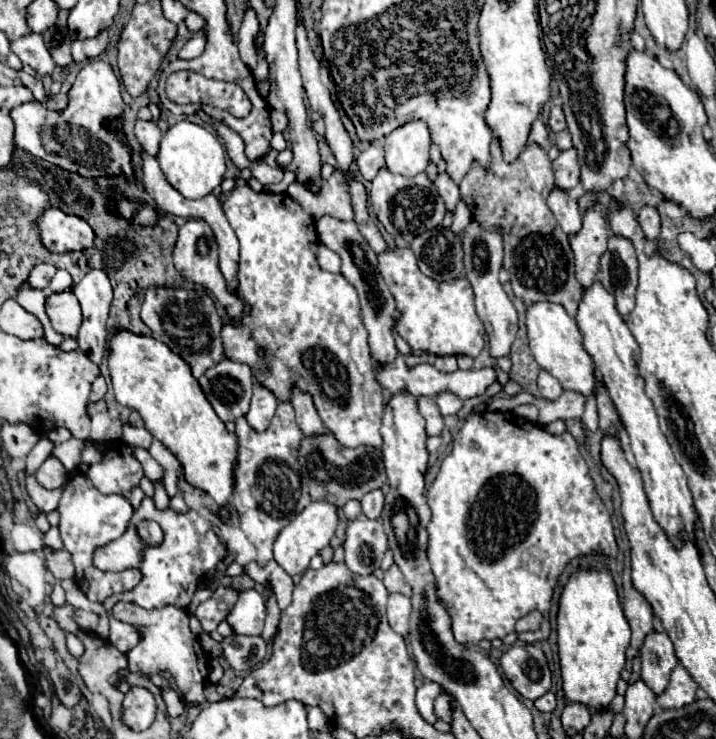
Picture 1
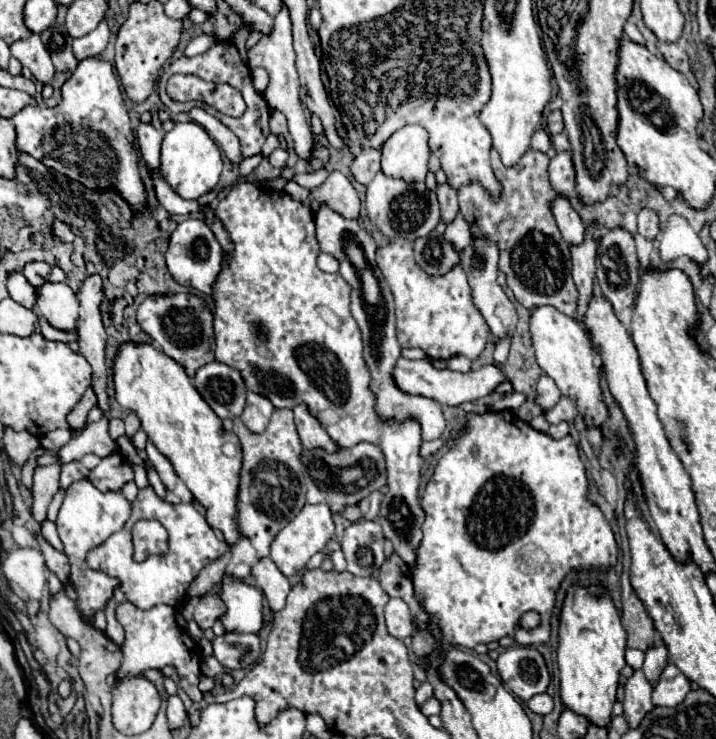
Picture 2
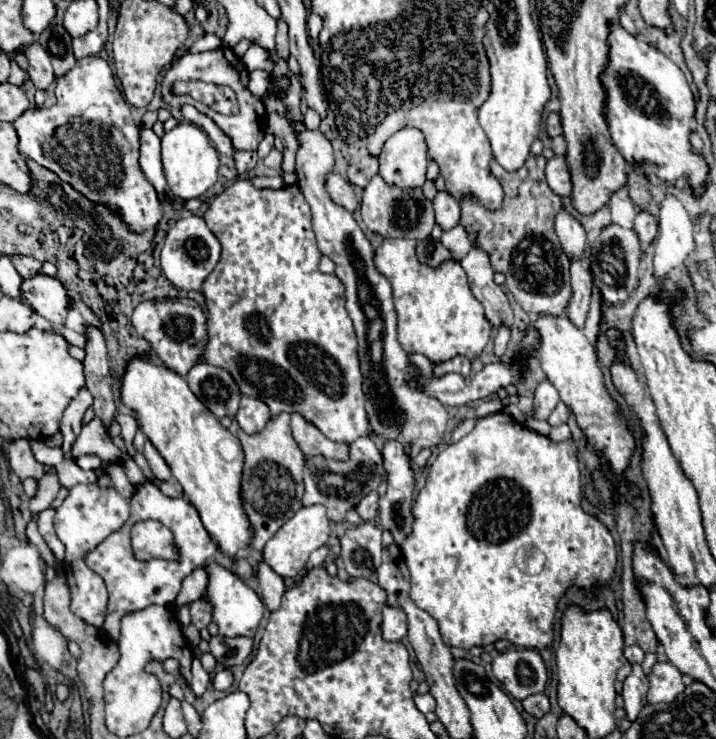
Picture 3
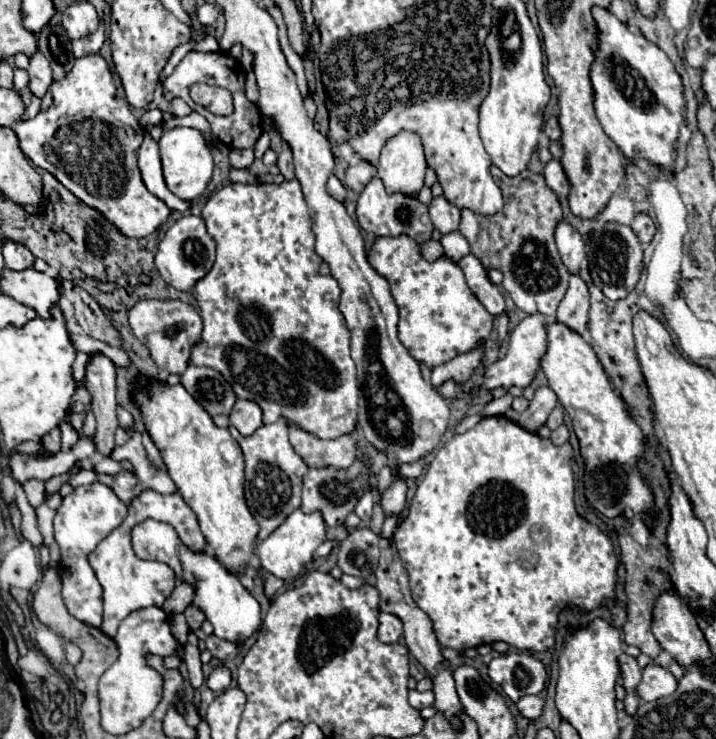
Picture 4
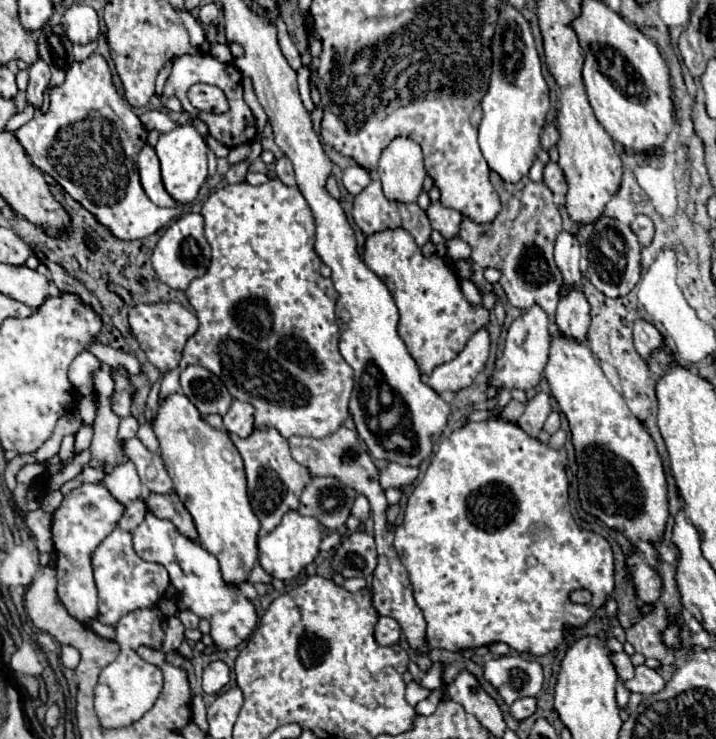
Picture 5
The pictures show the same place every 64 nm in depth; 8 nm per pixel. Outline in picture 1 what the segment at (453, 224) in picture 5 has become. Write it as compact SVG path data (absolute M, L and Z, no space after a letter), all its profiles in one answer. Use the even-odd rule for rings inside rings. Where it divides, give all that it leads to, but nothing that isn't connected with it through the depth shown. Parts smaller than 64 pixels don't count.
M440 174L434 182L434 186L438 188L438 194L442 196L444 204L446 204L446 210L448 212L454 212L458 200L460 200L460 192L458 192L458 186L450 180L448 174Z

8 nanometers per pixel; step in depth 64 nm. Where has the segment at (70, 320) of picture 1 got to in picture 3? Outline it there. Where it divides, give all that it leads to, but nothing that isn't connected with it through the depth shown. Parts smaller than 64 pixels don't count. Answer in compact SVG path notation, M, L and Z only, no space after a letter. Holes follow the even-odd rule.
M34 274L22 280L20 292L20 298L28 302L30 308L36 310L50 324L60 326L66 320L66 306L70 298L60 280L46 274Z

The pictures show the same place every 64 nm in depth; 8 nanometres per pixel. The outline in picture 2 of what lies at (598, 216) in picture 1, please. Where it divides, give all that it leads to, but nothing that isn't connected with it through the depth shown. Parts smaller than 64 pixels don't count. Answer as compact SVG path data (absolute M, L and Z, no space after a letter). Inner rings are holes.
M596 226L586 228L584 244L572 248L572 278L578 288L578 306L576 306L576 320L582 322L588 302L592 298L592 284L596 272L596 248L598 242L590 236Z

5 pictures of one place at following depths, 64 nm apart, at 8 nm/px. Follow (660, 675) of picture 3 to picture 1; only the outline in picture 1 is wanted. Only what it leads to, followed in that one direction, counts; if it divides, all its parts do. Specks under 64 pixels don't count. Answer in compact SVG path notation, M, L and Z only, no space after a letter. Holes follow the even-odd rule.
M676 666L670 672L670 682L662 694L656 696L656 702L662 708L682 708L684 704L690 704L696 698L696 682L684 668Z

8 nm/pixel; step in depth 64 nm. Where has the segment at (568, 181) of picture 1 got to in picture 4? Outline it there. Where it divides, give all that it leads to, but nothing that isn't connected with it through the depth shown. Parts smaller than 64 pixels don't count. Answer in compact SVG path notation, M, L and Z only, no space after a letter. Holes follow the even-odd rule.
M550 160L544 166L544 178L546 178L546 184L552 192L556 192L558 196L568 196L570 182L568 182L568 178L564 174L564 168L558 160Z

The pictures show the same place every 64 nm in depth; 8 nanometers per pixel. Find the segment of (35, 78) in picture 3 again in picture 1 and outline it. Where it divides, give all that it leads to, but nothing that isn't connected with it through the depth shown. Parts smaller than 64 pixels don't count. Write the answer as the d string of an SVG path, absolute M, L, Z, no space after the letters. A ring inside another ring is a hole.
M30 32L28 36L22 36L20 40L14 40L12 42L12 52L22 60L22 64L32 66L38 76L50 76L56 68L48 48L44 46L42 34Z

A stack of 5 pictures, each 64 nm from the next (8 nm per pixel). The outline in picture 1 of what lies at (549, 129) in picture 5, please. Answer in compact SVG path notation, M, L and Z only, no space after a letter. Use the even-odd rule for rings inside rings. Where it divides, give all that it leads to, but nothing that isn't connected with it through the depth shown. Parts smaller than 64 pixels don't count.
M554 106L552 112L550 112L550 118L548 118L548 126L552 132L560 132L560 130L566 130L566 120L564 120L564 112L562 112L562 106Z

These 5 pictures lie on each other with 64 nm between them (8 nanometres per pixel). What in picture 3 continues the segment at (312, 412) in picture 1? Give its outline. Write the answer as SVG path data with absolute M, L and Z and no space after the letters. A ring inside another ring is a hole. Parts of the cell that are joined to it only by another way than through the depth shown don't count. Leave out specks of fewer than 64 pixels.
M292 414L290 428L292 428L292 438L308 458L324 456L330 460L348 460L348 444L336 444L328 440L316 426L308 424L302 416Z

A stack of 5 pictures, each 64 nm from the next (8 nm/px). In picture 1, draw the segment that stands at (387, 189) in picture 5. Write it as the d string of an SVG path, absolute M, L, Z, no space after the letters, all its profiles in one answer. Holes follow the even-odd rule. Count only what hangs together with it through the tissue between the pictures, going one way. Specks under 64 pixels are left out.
M420 120L408 122L384 138L386 168L392 174L416 176L426 170L430 152L430 132Z

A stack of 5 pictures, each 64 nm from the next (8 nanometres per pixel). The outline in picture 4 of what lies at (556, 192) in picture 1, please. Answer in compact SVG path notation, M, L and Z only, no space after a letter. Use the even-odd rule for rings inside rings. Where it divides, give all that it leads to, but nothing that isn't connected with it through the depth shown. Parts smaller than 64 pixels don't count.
M560 222L556 228L556 248L560 258L570 274L580 272L580 264L584 260L584 238L566 222Z

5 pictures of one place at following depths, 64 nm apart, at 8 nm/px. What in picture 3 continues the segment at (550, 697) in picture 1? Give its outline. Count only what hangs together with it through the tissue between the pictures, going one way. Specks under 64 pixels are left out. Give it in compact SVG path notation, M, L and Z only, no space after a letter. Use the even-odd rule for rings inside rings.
M532 694L522 700L522 708L524 708L524 712L528 712L532 716L542 718L550 710L550 702L548 702L548 696L544 696L544 694Z

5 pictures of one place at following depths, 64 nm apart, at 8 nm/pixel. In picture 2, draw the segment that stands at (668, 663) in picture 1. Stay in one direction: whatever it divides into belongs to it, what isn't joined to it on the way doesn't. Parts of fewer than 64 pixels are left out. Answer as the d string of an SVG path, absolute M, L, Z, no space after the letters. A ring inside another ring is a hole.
M654 646L654 648L650 648L650 650L646 652L646 660L644 660L642 670L644 670L646 678L648 678L652 684L656 684L656 680L658 680L660 672L664 670L666 664L668 664L668 650L666 650L664 646Z

